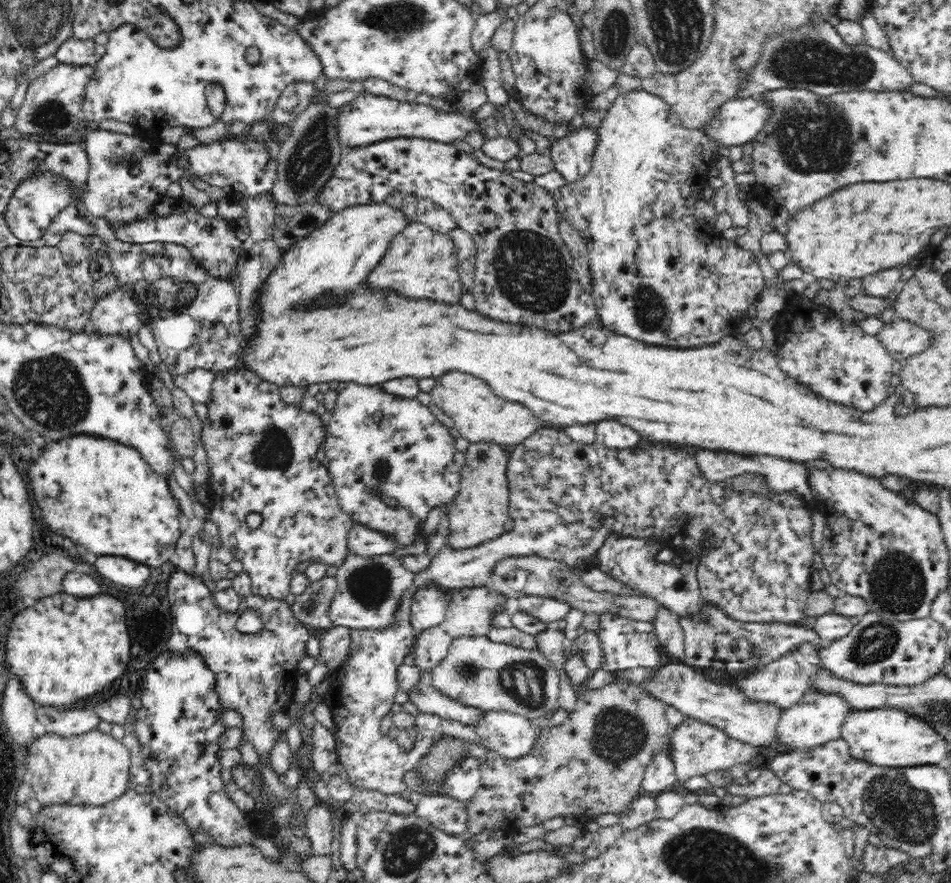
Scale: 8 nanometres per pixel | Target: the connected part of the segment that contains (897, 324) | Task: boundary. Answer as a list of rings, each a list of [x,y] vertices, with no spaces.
[[[895,318],[877,335],[893,361],[903,362],[933,346],[935,336],[916,323]]]

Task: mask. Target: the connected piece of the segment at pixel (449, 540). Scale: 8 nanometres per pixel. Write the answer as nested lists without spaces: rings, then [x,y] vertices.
[[[495,442],[472,443],[465,451],[466,465],[461,468],[460,490],[455,496],[454,509],[449,512],[449,529],[445,544],[452,550],[476,548],[504,534],[508,520],[509,490],[506,468],[508,449]]]

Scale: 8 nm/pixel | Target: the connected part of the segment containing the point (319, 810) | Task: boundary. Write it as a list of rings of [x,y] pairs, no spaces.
[[[317,802],[306,815],[306,838],[310,841],[312,855],[330,855],[334,828],[332,822],[339,814],[331,813],[329,807],[321,802]]]

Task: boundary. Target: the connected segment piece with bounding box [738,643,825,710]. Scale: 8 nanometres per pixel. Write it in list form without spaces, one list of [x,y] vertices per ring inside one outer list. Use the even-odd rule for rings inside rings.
[[[810,643],[799,644],[788,654],[761,666],[751,676],[742,679],[738,689],[744,691],[748,698],[754,701],[774,703],[782,710],[794,706],[808,691],[816,691],[814,680],[820,670],[825,668],[819,655],[820,648]]]

